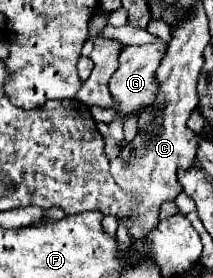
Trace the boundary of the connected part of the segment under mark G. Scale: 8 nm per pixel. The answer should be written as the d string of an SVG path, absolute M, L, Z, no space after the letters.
M158 37L156 43L150 43L150 45L126 45L122 47L120 51L120 67L116 69L116 73L110 77L110 91L112 91L112 97L114 97L114 109L126 117L128 113L136 113L136 109L140 105L146 105L150 101L156 99L156 93L158 93L158 79L156 79L156 71L160 67L160 61L164 57L168 49L168 43L164 39Z

